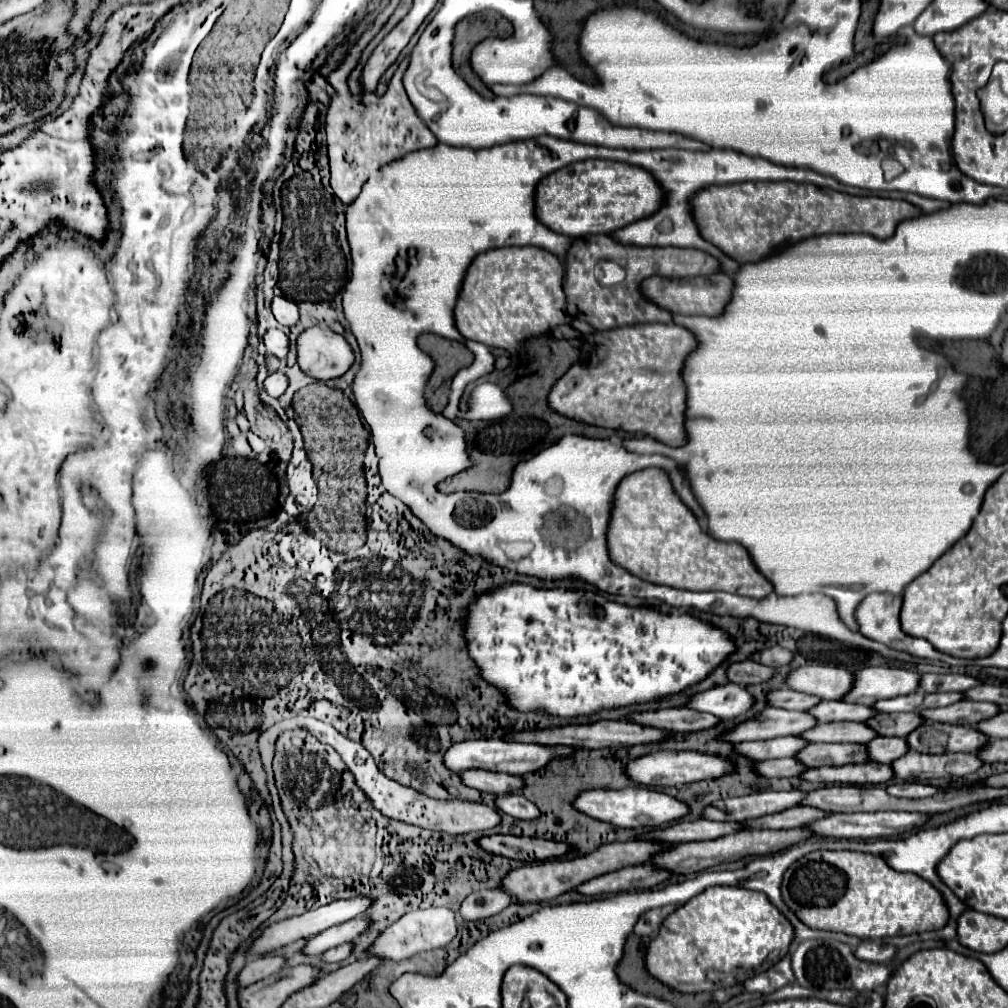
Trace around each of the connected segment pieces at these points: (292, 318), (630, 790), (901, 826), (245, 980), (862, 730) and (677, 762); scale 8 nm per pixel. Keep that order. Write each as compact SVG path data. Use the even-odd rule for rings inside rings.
M273 297L271 299L271 311L273 311L273 317L281 325L295 325L299 321L297 305L293 301L289 301L287 297Z
M625 787L619 791L613 789L591 789L591 791L581 791L575 801L573 807L579 813L585 813L597 821L605 821L617 827L659 827L665 823L671 823L683 815L687 815L687 805L677 801L675 797L669 797L665 793L659 791L651 791L645 787Z
M875 811L875 813L831 813L819 821L809 823L813 835L819 837L847 837L847 839L875 839L895 837L907 831L915 831L927 821L921 813L899 811Z
M265 955L265 957L257 957L253 961L249 961L235 977L237 985L239 987L247 987L247 985L253 985L257 983L259 979L265 979L273 973L277 973L281 967L283 967L283 957L277 957L277 955Z
M839 721L839 723L819 723L817 727L803 731L801 739L809 739L809 743L867 743L875 739L877 733L869 729L865 723Z
M655 751L643 757L637 757L625 765L625 775L633 783L653 785L653 787L675 787L683 783L703 781L709 777L721 777L727 771L731 771L731 763L727 759L703 755L703 753L689 753L689 751Z

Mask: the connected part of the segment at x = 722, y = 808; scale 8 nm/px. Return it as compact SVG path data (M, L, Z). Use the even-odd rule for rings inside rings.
M763 791L751 793L743 797L729 797L721 801L713 801L709 807L703 809L703 819L709 821L745 821L761 815L769 815L773 811L795 807L803 791Z

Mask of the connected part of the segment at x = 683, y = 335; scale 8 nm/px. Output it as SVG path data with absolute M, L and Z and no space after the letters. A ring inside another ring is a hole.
M643 323L629 327L615 327L609 331L595 331L587 335L593 343L595 353L589 361L577 361L571 369L551 387L547 403L563 417L579 423L597 425L605 429L623 429L627 433L643 433L669 447L685 445L683 411L685 411L685 385L681 381L683 359L695 349L695 337L679 325L665 323Z

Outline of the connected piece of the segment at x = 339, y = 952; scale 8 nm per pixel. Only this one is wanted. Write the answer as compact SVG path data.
M345 943L345 945L339 945L339 947L333 947L333 949L325 951L325 953L321 955L321 959L323 959L325 963L337 963L337 961L347 959L349 953L351 953L351 943Z

